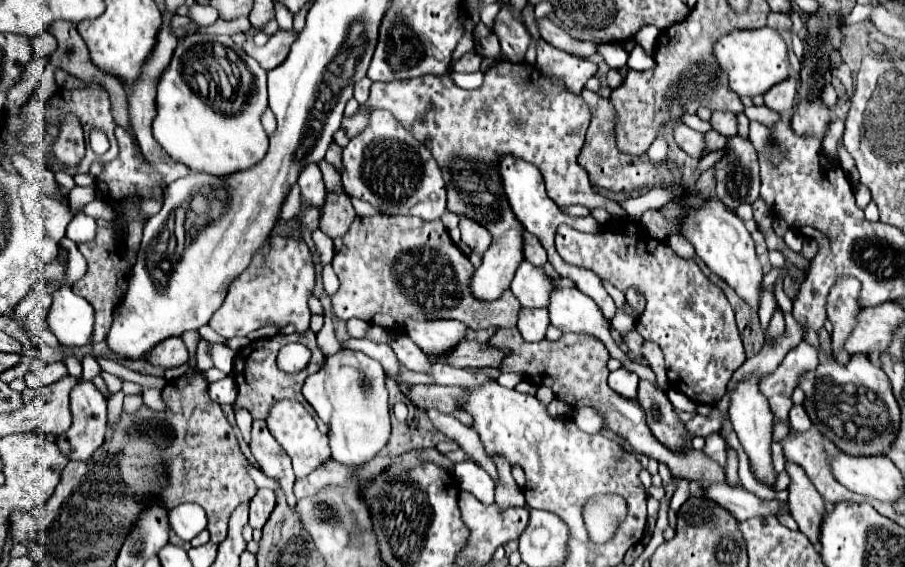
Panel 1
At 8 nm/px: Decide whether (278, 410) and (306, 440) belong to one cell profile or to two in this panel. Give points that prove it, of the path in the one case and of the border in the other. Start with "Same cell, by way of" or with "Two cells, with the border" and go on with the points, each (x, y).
Same cell, by way of (289, 428)

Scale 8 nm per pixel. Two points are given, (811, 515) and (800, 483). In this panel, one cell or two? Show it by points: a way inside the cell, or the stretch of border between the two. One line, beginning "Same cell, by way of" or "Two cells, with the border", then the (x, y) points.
Same cell, by way of (804, 499)

